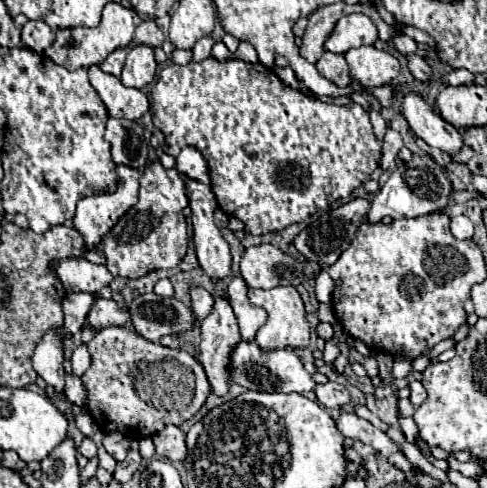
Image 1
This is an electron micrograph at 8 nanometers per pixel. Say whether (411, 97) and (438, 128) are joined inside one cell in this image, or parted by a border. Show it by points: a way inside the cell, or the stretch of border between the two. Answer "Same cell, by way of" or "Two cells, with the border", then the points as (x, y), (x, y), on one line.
Same cell, by way of (423, 112)

